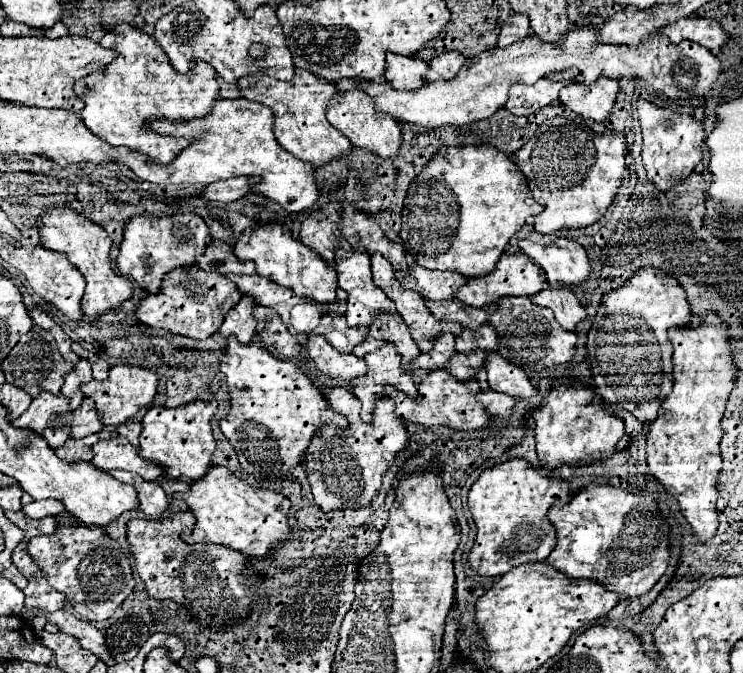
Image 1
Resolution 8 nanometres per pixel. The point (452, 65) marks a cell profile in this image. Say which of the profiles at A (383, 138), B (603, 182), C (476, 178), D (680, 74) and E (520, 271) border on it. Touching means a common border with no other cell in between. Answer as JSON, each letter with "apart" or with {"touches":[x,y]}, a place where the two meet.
{"A":"apart","B":"apart","C":"apart","D":{"touches":[449,78]},"E":"apart"}

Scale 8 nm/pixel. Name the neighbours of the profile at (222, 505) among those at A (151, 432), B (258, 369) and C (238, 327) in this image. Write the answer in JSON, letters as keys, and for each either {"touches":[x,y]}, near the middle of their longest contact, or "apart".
{"A":{"touches":[204,474]},"B":{"touches":[254,483]},"C":"apart"}

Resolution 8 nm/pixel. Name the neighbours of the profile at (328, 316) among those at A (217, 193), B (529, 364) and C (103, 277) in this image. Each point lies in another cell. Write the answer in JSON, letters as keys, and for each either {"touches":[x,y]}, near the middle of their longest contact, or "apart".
{"A":"apart","B":"apart","C":"apart"}

